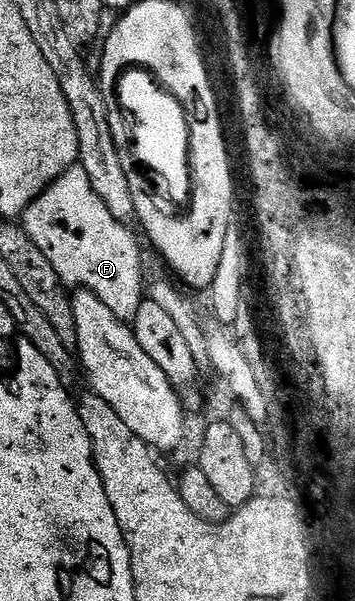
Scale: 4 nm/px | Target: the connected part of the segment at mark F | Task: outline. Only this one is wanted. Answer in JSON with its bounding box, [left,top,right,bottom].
[20,165,144,320]

